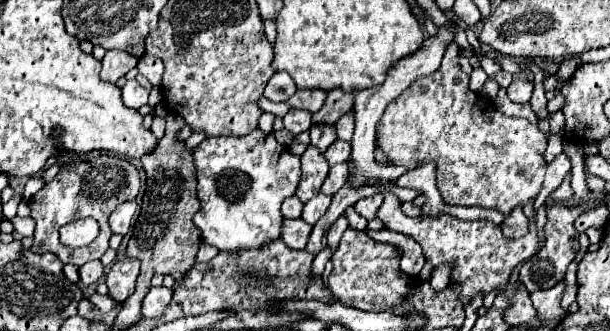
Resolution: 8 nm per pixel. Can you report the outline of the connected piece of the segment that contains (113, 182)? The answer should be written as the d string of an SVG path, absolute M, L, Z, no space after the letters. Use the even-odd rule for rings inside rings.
M101 155L93 161L63 165L61 173L27 201L27 205L31 209L31 217L37 223L31 249L35 253L53 253L59 257L61 263L71 263L77 267L81 267L83 263L87 263L91 259L101 259L101 255L109 247L109 237L113 235L107 219L119 203L137 197L139 183L141 183L141 179L139 179L139 171L135 169L135 165L131 165L129 161L119 159L115 155ZM81 217L97 219L97 223L101 227L97 239L91 241L87 247L77 247L77 249L63 245L59 241L59 229L65 223L71 223Z

